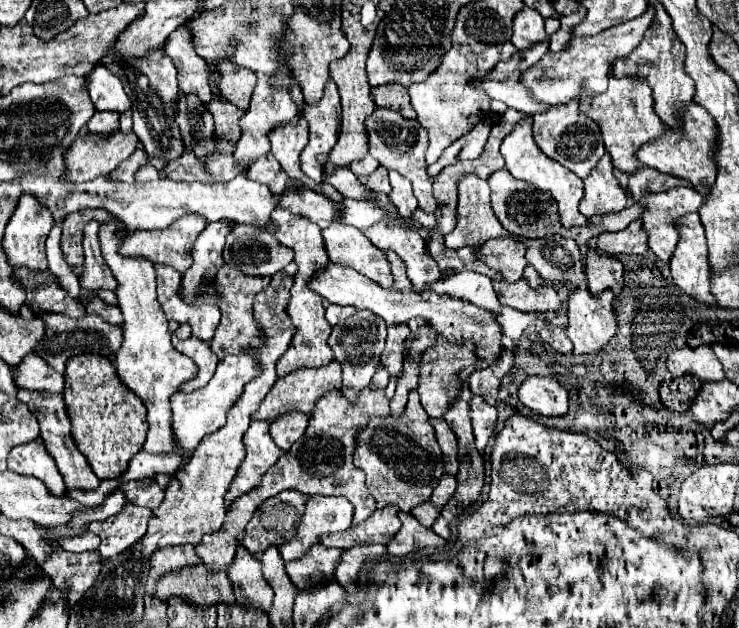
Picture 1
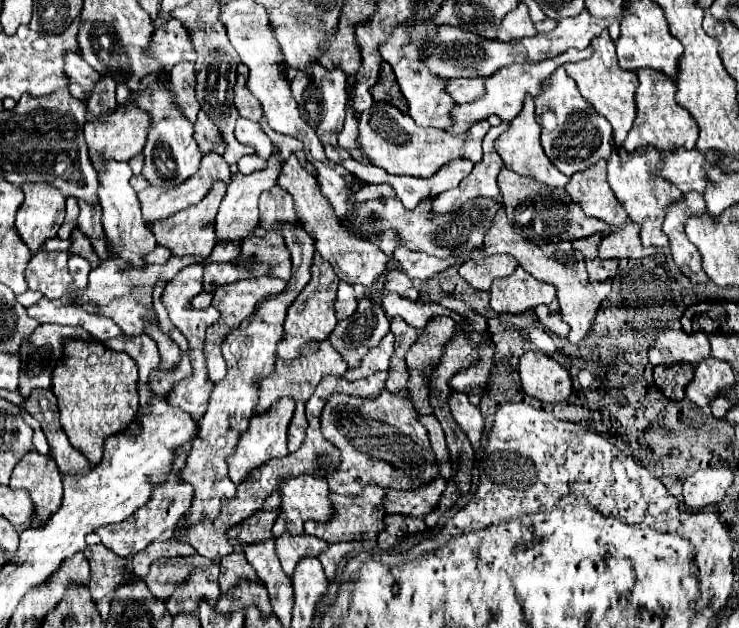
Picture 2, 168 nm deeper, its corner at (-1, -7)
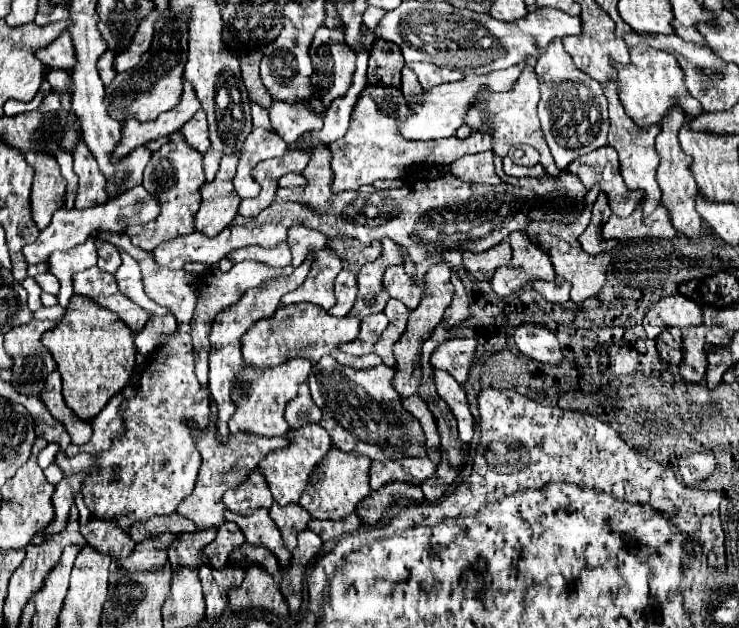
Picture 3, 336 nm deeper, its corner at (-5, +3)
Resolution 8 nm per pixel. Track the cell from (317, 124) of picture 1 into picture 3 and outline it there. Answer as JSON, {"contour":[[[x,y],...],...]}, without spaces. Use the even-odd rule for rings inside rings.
{"contour":[[[319,27],[309,53],[311,53],[311,61],[313,61],[313,75],[311,75],[313,97],[323,103],[323,107],[325,107],[323,113],[325,113],[335,99],[339,99],[347,93],[353,73],[355,73],[355,53],[345,45],[343,29],[339,29],[339,27],[337,29]]]}

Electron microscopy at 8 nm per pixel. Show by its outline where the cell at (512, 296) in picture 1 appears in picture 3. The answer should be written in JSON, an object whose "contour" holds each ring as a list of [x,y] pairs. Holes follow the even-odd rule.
{"contour":[[[521,231],[511,233],[509,243],[513,249],[513,259],[507,267],[499,267],[491,279],[493,291],[499,297],[509,297],[521,291],[523,285],[537,279],[555,279],[555,271],[549,257],[537,245],[533,245]]]}

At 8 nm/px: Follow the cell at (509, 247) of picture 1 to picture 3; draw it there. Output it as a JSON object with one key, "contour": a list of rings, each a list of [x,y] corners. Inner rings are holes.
{"contour":[[[507,241],[483,251],[483,253],[463,253],[463,267],[477,279],[477,281],[491,281],[493,273],[501,265],[509,265],[511,261],[511,247]]]}

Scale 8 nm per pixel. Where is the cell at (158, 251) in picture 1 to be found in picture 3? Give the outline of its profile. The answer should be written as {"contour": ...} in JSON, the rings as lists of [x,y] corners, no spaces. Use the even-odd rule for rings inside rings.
{"contour":[[[225,155],[215,179],[201,187],[203,201],[199,213],[195,213],[195,231],[205,233],[207,237],[221,233],[237,215],[241,199],[235,195],[231,183],[235,177],[237,159],[239,155]]]}

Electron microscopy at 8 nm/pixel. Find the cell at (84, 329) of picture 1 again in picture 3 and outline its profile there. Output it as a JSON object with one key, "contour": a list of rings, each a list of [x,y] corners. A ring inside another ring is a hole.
{"contour":[[[33,319],[31,323],[19,325],[19,327],[9,329],[5,333],[5,349],[15,359],[13,381],[11,383],[15,385],[15,389],[19,389],[25,395],[37,395],[41,391],[43,383],[45,383],[45,377],[57,369],[57,365],[55,365],[55,361],[51,357],[51,351],[41,343],[43,333],[53,329],[55,325],[57,325],[57,321],[37,321],[37,319]]]}

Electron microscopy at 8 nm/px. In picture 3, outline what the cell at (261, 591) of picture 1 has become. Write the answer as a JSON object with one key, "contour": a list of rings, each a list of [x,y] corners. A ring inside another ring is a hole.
{"contour":[[[223,523],[217,531],[215,541],[207,547],[207,553],[231,553],[231,549],[237,549],[243,543],[243,531],[235,523]]]}

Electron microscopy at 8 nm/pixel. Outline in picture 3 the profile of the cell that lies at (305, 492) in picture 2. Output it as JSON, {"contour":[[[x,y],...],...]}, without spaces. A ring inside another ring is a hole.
{"contour":[[[317,423],[305,425],[303,429],[297,429],[297,431],[289,431],[287,439],[291,441],[291,445],[287,449],[273,451],[271,455],[267,455],[259,463],[259,469],[263,471],[263,475],[269,483],[269,489],[273,493],[273,499],[279,505],[299,503],[303,491],[309,485],[309,479],[311,479],[311,473],[313,473],[315,465],[319,465],[319,461],[323,461],[323,457],[327,455],[327,449],[331,449],[329,433],[323,427],[319,427]]]}

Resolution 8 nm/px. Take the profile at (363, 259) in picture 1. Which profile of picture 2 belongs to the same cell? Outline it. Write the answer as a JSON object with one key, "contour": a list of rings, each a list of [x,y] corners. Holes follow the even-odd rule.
{"contour":[[[295,155],[289,157],[283,163],[277,183],[283,191],[287,191],[293,197],[295,213],[297,213],[301,225],[307,227],[307,231],[311,231],[311,235],[315,235],[315,247],[317,247],[319,255],[333,265],[333,269],[335,269],[335,273],[341,281],[351,283],[351,285],[369,287],[379,277],[379,273],[385,271],[385,265],[387,265],[389,257],[373,241],[357,239],[355,235],[349,235],[349,231],[345,231],[339,225],[339,219],[335,215],[335,211],[331,211],[327,199],[323,199],[323,195],[319,191],[317,179],[299,165]]]}

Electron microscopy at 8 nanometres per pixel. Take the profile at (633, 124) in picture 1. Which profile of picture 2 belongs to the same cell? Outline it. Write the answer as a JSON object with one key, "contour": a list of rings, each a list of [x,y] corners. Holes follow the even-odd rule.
{"contour":[[[601,33],[597,39],[593,39],[591,47],[593,47],[593,55],[589,59],[577,63],[565,63],[563,67],[567,75],[575,79],[581,95],[595,107],[595,111],[599,111],[599,115],[603,115],[611,123],[615,143],[621,145],[635,119],[635,89],[639,81],[635,73],[623,71],[619,67],[615,55],[615,43],[611,41],[609,33]]]}

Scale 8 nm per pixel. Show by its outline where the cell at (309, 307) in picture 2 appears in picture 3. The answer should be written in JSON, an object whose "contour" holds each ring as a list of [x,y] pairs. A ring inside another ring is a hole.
{"contour":[[[321,249],[315,255],[313,269],[309,271],[305,283],[297,287],[293,293],[287,293],[281,297],[281,305],[293,305],[293,303],[313,303],[321,309],[329,311],[335,305],[335,293],[333,283],[337,273],[343,269],[343,263],[331,249]]]}

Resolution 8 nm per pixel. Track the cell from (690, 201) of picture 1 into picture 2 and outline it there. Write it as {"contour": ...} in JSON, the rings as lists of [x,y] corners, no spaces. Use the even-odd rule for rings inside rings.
{"contour":[[[615,143],[611,145],[613,149],[611,149],[611,155],[607,157],[607,173],[609,173],[609,185],[613,193],[617,195],[619,203],[625,207],[629,219],[641,225],[639,235],[643,245],[647,247],[655,245],[655,247],[667,249],[669,239],[667,235],[663,235],[663,229],[661,229],[663,211],[667,211],[667,203],[673,203],[675,199],[683,197],[683,193],[671,181],[659,175],[659,167],[665,159],[665,153],[659,151],[657,147],[639,147],[629,153],[623,147],[615,147]]]}

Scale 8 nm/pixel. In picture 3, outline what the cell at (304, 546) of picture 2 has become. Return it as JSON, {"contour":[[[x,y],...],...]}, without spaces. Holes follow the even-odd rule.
{"contour":[[[273,505],[269,515],[279,527],[283,543],[287,545],[289,551],[293,551],[297,545],[297,533],[307,529],[307,523],[311,521],[309,513],[301,505],[285,505],[285,507]]]}

